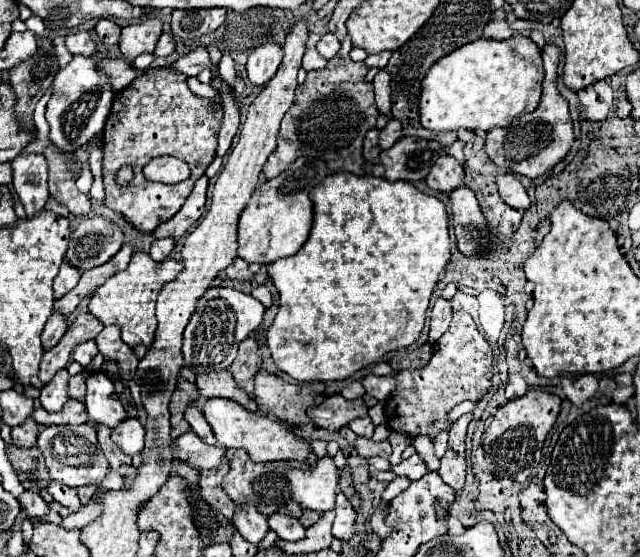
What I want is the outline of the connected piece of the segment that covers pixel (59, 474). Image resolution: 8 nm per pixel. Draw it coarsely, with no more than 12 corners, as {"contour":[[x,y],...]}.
{"contour":[[44,426],[38,448],[50,478],[100,484],[108,462],[98,430]]}

